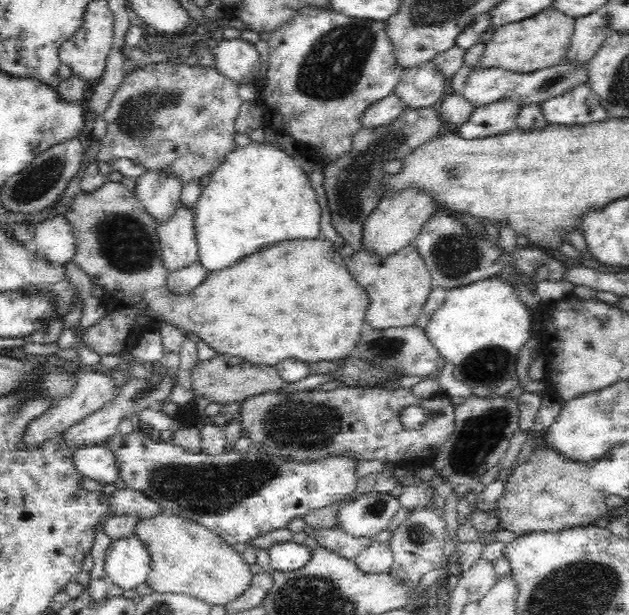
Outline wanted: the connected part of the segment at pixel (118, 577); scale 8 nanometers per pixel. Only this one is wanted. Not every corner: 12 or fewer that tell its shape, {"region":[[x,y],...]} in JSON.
{"region":[[134,534],[106,551],[107,582],[122,590],[146,582],[147,544]]}

